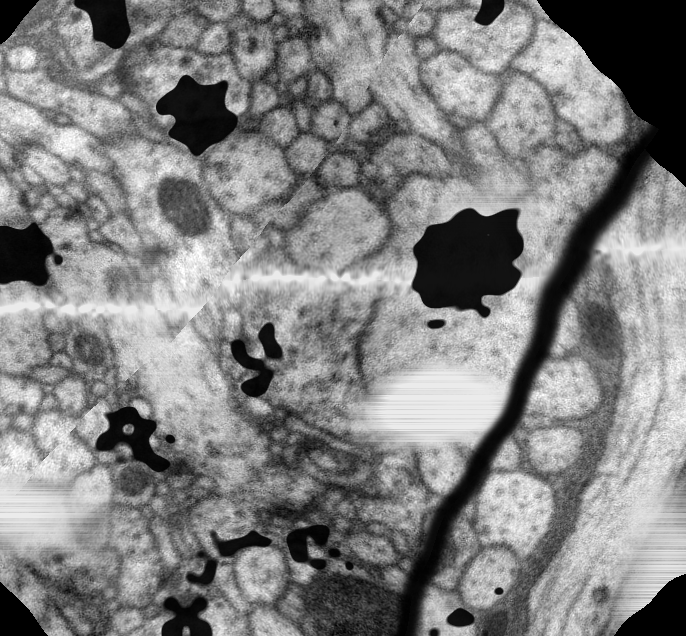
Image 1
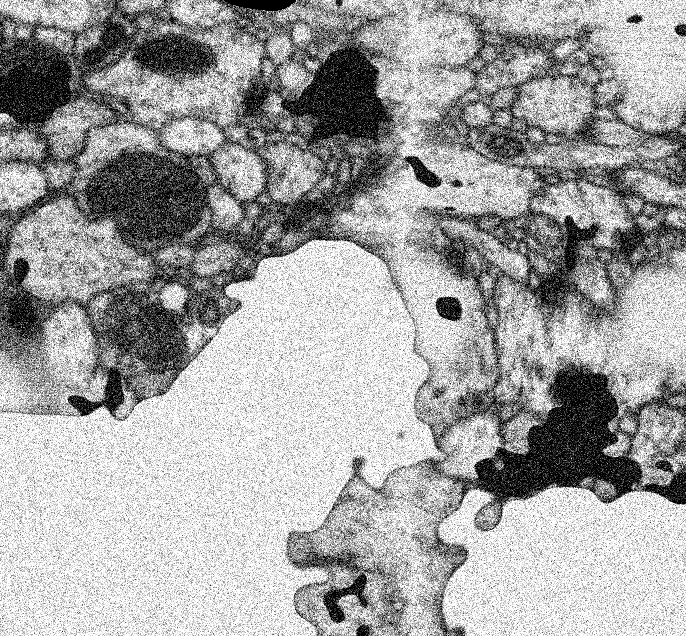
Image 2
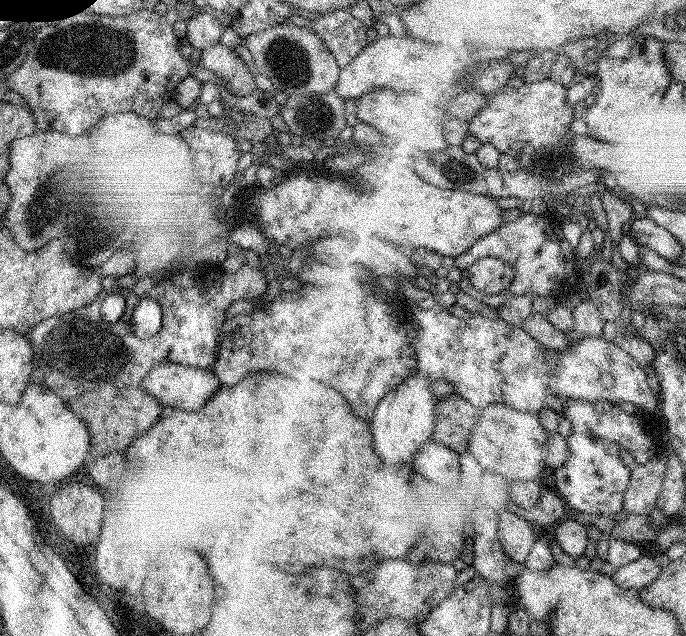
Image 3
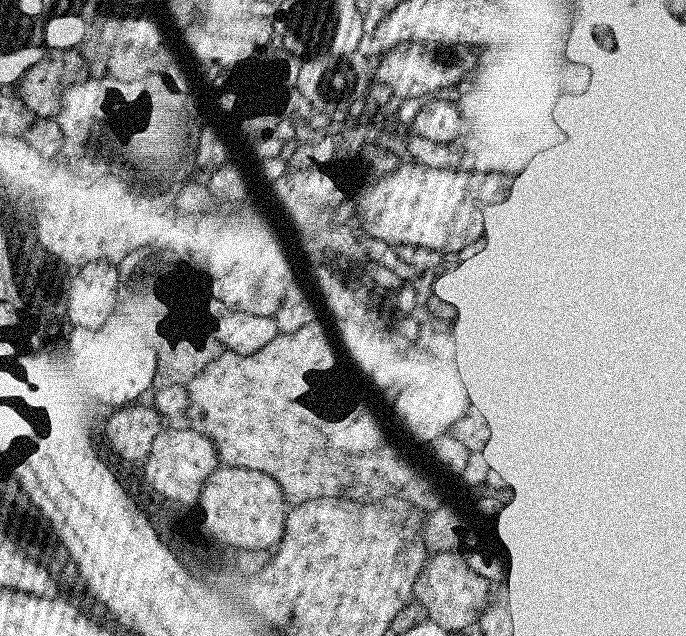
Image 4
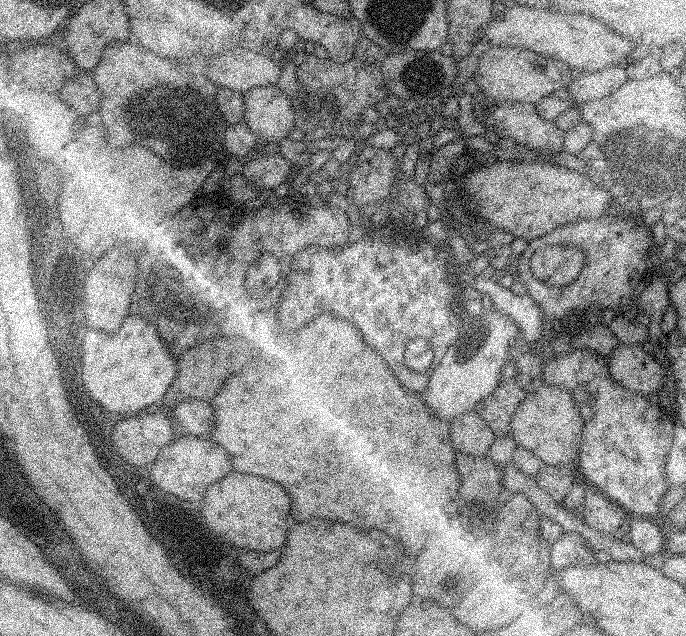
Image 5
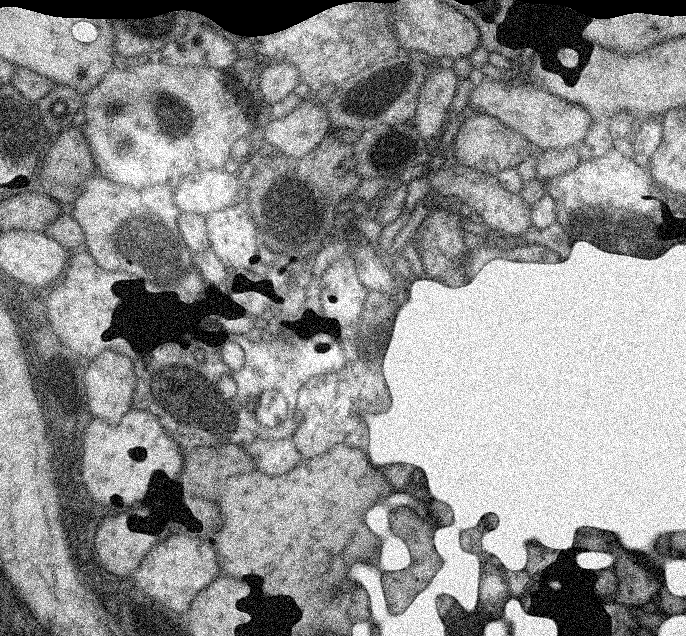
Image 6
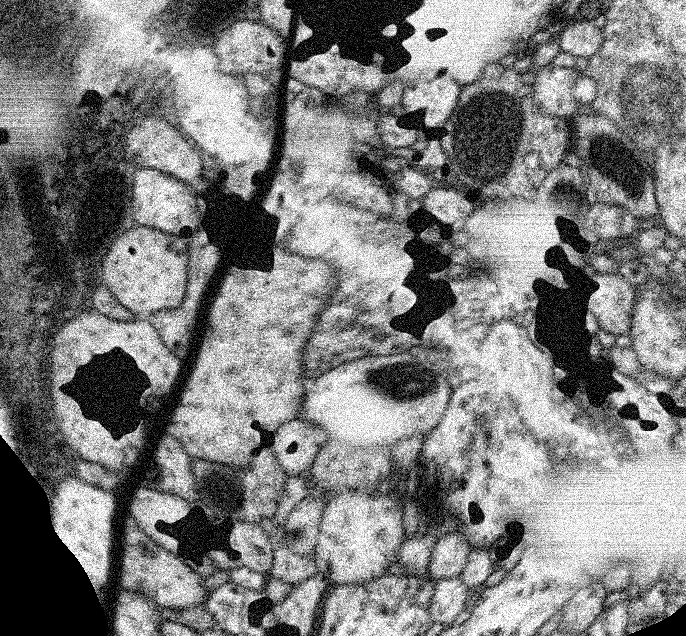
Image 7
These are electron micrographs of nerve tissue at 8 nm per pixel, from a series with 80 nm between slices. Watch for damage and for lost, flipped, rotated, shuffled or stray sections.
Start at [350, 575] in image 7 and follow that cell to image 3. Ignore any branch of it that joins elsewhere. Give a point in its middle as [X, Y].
[507, 445]

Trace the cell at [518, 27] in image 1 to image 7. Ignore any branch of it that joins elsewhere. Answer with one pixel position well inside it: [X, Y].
[133, 560]

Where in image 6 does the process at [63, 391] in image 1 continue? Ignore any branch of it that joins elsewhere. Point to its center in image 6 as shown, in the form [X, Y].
[508, 212]

